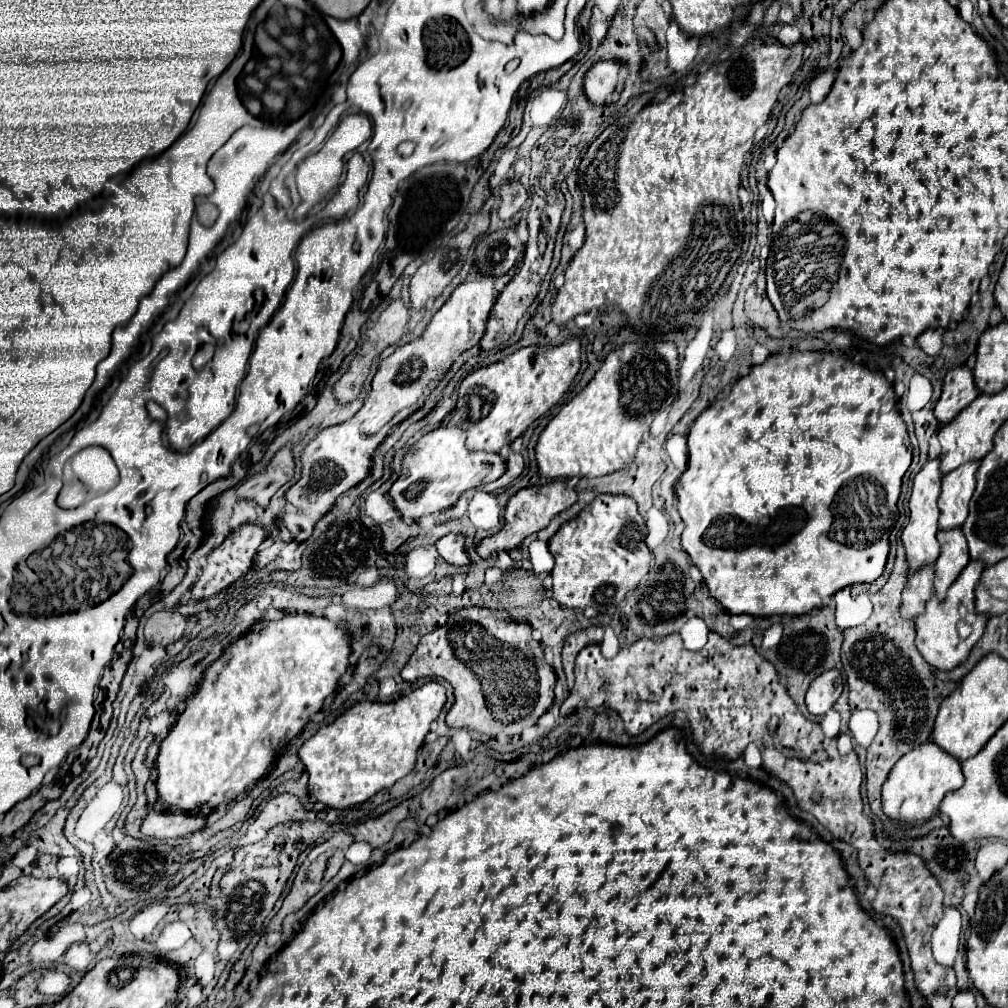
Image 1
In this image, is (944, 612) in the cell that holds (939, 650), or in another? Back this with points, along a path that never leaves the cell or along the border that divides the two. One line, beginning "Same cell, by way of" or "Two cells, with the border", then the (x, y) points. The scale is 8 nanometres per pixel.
Same cell, by way of (943, 631)

